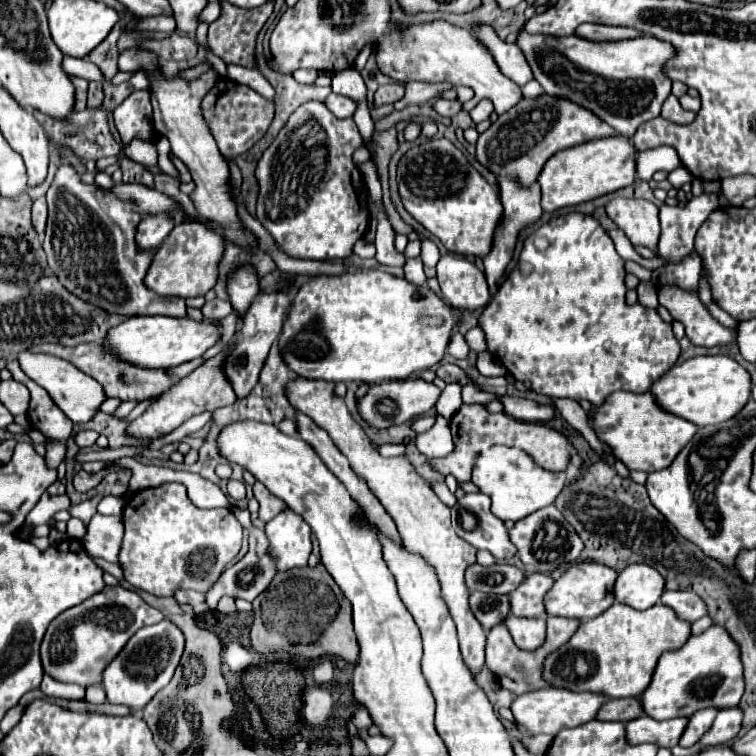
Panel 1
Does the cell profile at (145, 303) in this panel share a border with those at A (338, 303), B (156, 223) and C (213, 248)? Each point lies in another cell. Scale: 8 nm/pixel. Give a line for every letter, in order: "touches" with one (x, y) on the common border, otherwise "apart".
A: apart
B: touches (136, 242)
C: touches (154, 290)

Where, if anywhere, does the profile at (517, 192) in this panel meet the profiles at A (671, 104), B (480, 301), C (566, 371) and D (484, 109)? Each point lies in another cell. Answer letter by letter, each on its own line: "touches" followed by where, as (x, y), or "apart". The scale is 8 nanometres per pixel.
A: apart
B: touches (486, 280)
C: touches (499, 286)
D: apart

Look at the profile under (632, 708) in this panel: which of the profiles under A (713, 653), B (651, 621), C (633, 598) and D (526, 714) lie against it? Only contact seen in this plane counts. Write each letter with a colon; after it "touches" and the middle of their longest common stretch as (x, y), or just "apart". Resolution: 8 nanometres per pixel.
A: touches (641, 705)
B: touches (622, 697)
C: apart
D: touches (599, 708)

